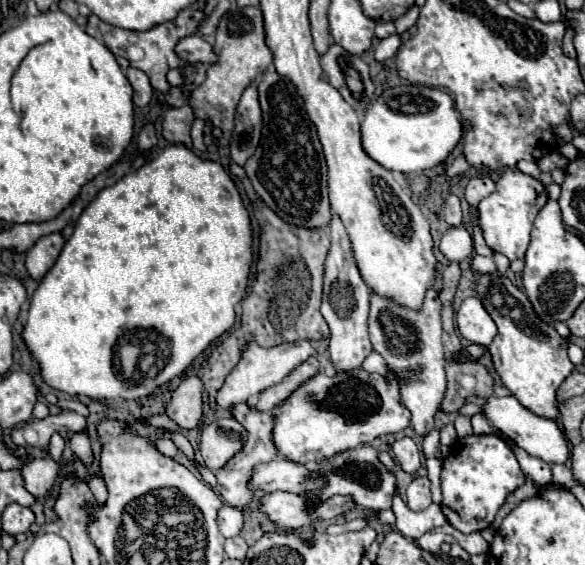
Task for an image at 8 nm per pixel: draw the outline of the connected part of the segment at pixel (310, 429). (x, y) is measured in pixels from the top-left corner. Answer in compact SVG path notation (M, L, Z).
M354 370L346 374L334 374L326 376L324 372L318 372L314 378L304 382L288 400L284 400L280 406L280 414L274 418L274 444L282 456L288 460L308 464L318 462L324 458L330 458L338 452L344 452L346 448L356 448L360 444L370 444L378 436L386 434L400 434L406 426L410 426L410 410L402 406L400 402L400 380L394 376L394 372L388 370L386 376L380 374L368 374L366 370Z

